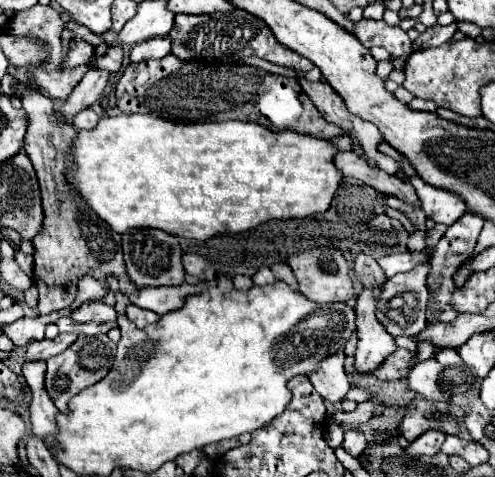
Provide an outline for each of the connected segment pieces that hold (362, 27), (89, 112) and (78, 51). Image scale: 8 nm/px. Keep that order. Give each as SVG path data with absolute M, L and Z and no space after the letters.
M361 20L355 24L355 36L365 48L383 46L393 58L407 58L413 52L413 44L399 26L387 26L383 20Z
M85 108L83 112L79 112L75 116L75 128L87 128L89 130L97 122L99 122L99 116L97 116L97 112L93 112L93 108Z
M73 38L71 40L71 46L69 46L69 54L65 56L65 62L67 66L79 66L79 64L87 64L87 60L91 58L93 54L93 46L85 40L79 40L79 38Z

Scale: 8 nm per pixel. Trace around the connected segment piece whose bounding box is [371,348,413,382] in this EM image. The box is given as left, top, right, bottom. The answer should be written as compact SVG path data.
M397 348L391 356L387 356L387 360L377 368L377 372L371 372L373 378L383 380L383 382L393 382L399 378L405 378L409 368L411 368L411 352Z

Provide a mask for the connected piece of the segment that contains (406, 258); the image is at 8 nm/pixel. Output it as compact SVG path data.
M401 252L401 254L383 256L377 262L383 268L385 276L391 278L391 276L395 276L399 272L409 272L411 268L415 268L423 260L425 260L425 254L423 252Z

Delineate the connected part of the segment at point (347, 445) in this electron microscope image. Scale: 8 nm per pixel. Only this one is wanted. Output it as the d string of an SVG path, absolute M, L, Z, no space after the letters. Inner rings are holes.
M347 428L347 430L345 430L343 448L345 448L351 456L359 458L361 452L365 450L365 444L367 444L367 440L365 440L365 436L363 436L359 430L355 430L355 428Z

